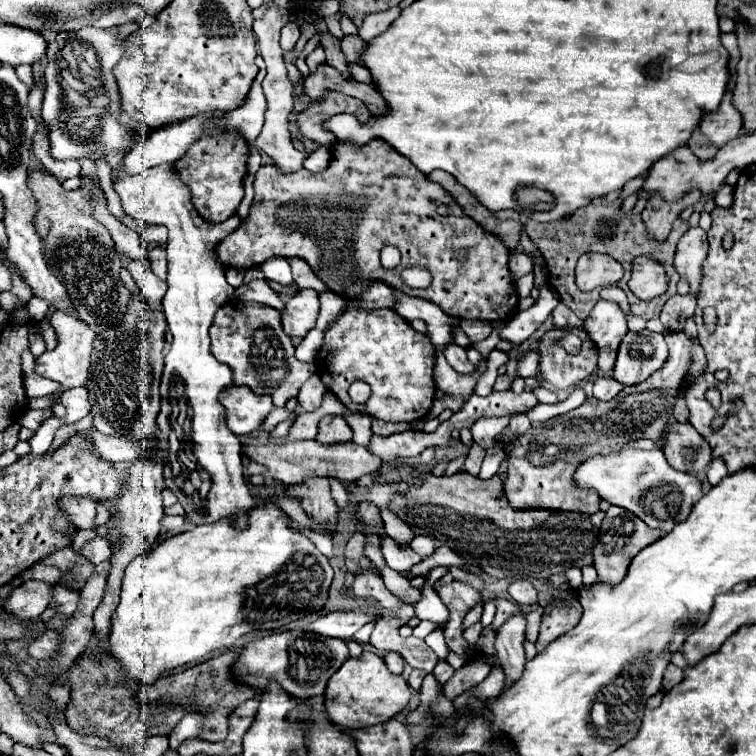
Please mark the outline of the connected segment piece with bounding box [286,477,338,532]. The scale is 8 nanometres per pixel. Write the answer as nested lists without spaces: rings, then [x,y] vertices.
[[[312,477],[308,478],[304,484],[290,484],[286,489],[293,497],[300,497],[302,508],[314,520],[318,522],[328,522],[330,530],[336,532],[336,514],[338,506],[331,496],[331,489],[328,478]]]

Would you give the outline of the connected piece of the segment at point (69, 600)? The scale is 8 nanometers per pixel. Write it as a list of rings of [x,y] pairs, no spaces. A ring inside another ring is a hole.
[[[60,584],[54,586],[54,600],[52,600],[50,606],[56,608],[58,612],[72,616],[78,608],[78,602],[80,602],[80,594],[76,590],[66,590]]]

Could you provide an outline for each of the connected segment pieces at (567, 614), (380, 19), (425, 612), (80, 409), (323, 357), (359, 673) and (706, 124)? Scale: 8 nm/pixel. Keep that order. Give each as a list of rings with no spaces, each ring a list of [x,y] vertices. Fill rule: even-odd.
[[[552,600],[548,604],[548,618],[540,624],[540,634],[536,640],[536,650],[542,652],[556,636],[562,636],[578,623],[582,615],[580,602],[574,600]]]
[[[390,8],[390,10],[384,10],[384,12],[378,12],[378,14],[370,14],[366,16],[364,24],[360,26],[358,30],[358,36],[366,42],[374,40],[376,36],[380,36],[382,32],[386,32],[386,28],[390,26],[392,18],[398,18],[400,16],[400,8]]]
[[[438,566],[430,570],[429,579],[424,585],[422,600],[408,604],[408,606],[414,608],[414,612],[420,620],[432,620],[432,622],[438,622],[438,624],[448,622],[448,610],[433,588],[437,577],[443,577],[447,573],[449,573],[449,570],[445,566]]]
[[[70,388],[62,392],[62,402],[68,412],[68,424],[76,424],[90,412],[90,400],[86,388]]]
[[[348,308],[326,332],[324,344],[316,356],[316,368],[322,376],[322,382],[330,392],[334,392],[350,410],[370,414],[382,420],[390,422],[418,422],[422,420],[432,402],[434,402],[434,362],[436,362],[436,348],[432,346],[430,338],[426,334],[416,332],[404,318],[400,318],[392,310],[360,310],[360,308]],[[354,380],[366,380],[372,388],[370,400],[364,404],[356,404],[348,396],[348,386]]]
[[[362,652],[358,658],[346,658],[340,670],[328,680],[324,692],[324,706],[332,724],[340,728],[368,728],[392,720],[410,700],[410,688],[400,674],[388,670],[386,662],[372,654]]]
[[[728,86],[728,94],[724,96],[720,110],[716,110],[716,114],[704,114],[700,132],[716,148],[722,148],[732,138],[740,136],[740,130],[742,130],[742,118],[740,118],[740,112],[732,106],[732,86]]]

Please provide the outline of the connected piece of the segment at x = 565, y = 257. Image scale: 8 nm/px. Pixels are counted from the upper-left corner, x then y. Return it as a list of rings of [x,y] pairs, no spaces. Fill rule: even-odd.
[[[596,198],[592,200],[588,206],[576,210],[572,216],[568,218],[562,218],[562,220],[556,220],[556,222],[536,222],[536,220],[526,220],[526,232],[528,236],[532,238],[532,242],[542,250],[544,258],[546,258],[546,266],[548,266],[548,284],[552,284],[552,288],[556,290],[556,294],[560,296],[560,300],[574,310],[576,316],[580,316],[582,320],[588,318],[588,314],[584,314],[584,310],[590,310],[596,302],[596,298],[590,298],[586,296],[586,306],[584,306],[584,292],[576,286],[574,282],[574,268],[576,268],[576,262],[578,258],[584,254],[584,252],[604,252],[612,258],[616,258],[622,268],[624,268],[624,280],[622,280],[622,290],[628,294],[628,302],[630,302],[630,308],[632,308],[632,314],[638,316],[638,318],[644,318],[644,320],[650,320],[650,318],[658,318],[660,316],[660,310],[664,306],[664,302],[676,294],[676,284],[678,284],[678,274],[674,270],[674,252],[676,252],[676,244],[680,240],[680,236],[688,230],[688,222],[684,220],[676,220],[674,222],[674,228],[668,236],[666,242],[662,244],[656,244],[648,238],[646,230],[644,230],[644,224],[640,220],[640,216],[632,216],[632,214],[618,214],[618,208],[620,208],[620,202],[608,202],[606,198]],[[636,256],[650,256],[654,258],[656,262],[660,262],[668,274],[668,290],[658,296],[658,298],[652,298],[652,300],[640,300],[636,298],[626,282],[630,278],[630,268],[632,268],[632,260]]]

